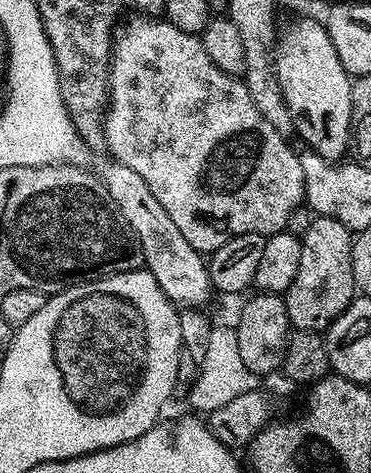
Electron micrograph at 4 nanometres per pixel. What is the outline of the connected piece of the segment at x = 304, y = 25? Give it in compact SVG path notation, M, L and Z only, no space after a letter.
M302 19L299 23L285 24L278 41L276 52L276 70L278 80L284 93L284 101L288 105L290 115L294 119L294 131L296 135L306 142L309 150L315 151L322 159L338 161L343 158L346 147L352 143L352 93L350 85L352 77L344 69L340 57L336 53L336 45L332 43L332 37L326 32L325 22L313 23L310 19Z

